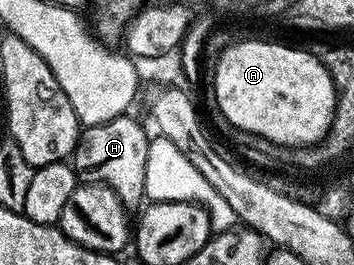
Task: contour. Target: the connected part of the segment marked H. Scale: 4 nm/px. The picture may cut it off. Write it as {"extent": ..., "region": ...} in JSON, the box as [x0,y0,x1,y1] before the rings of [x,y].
{"extent":[72,116,152,210],"region":[[[117,116],[103,124],[83,127],[72,153],[72,167],[81,183],[108,186],[130,210],[146,196],[146,167],[152,139],[151,133],[146,133],[141,122],[132,117]]]}

